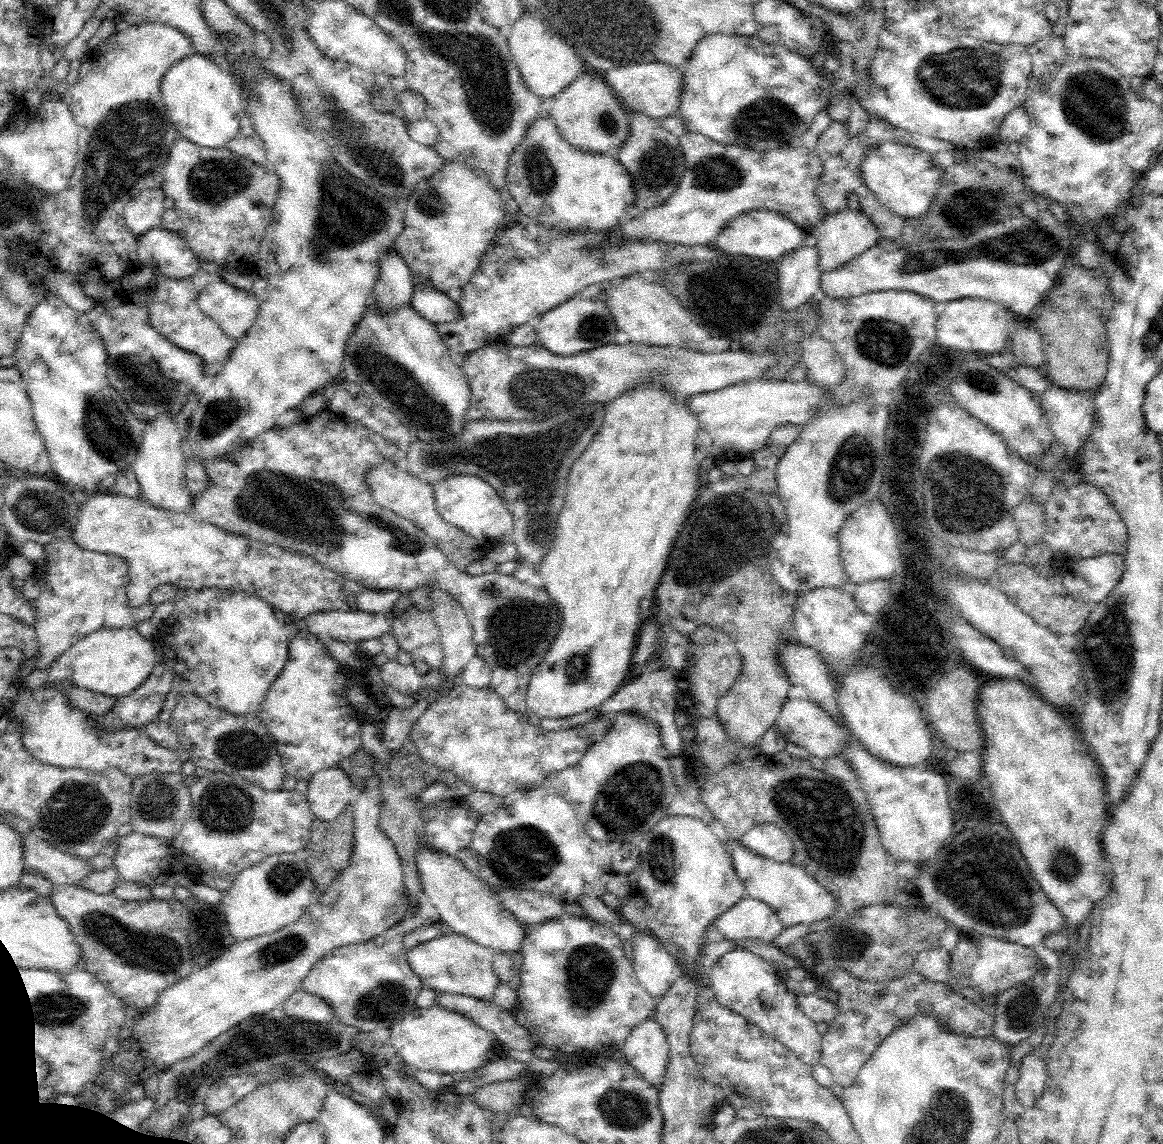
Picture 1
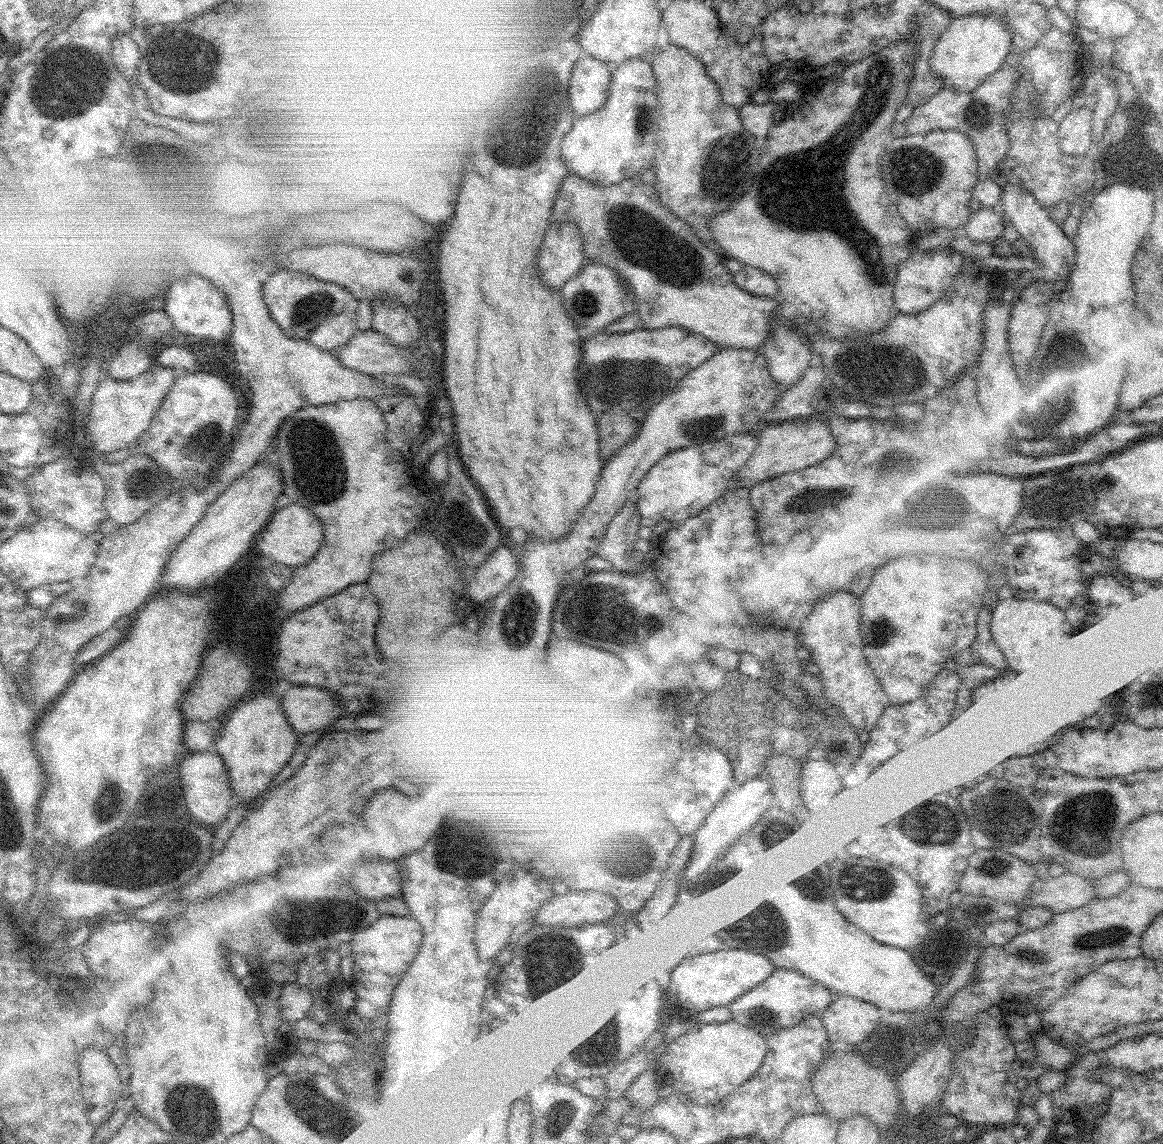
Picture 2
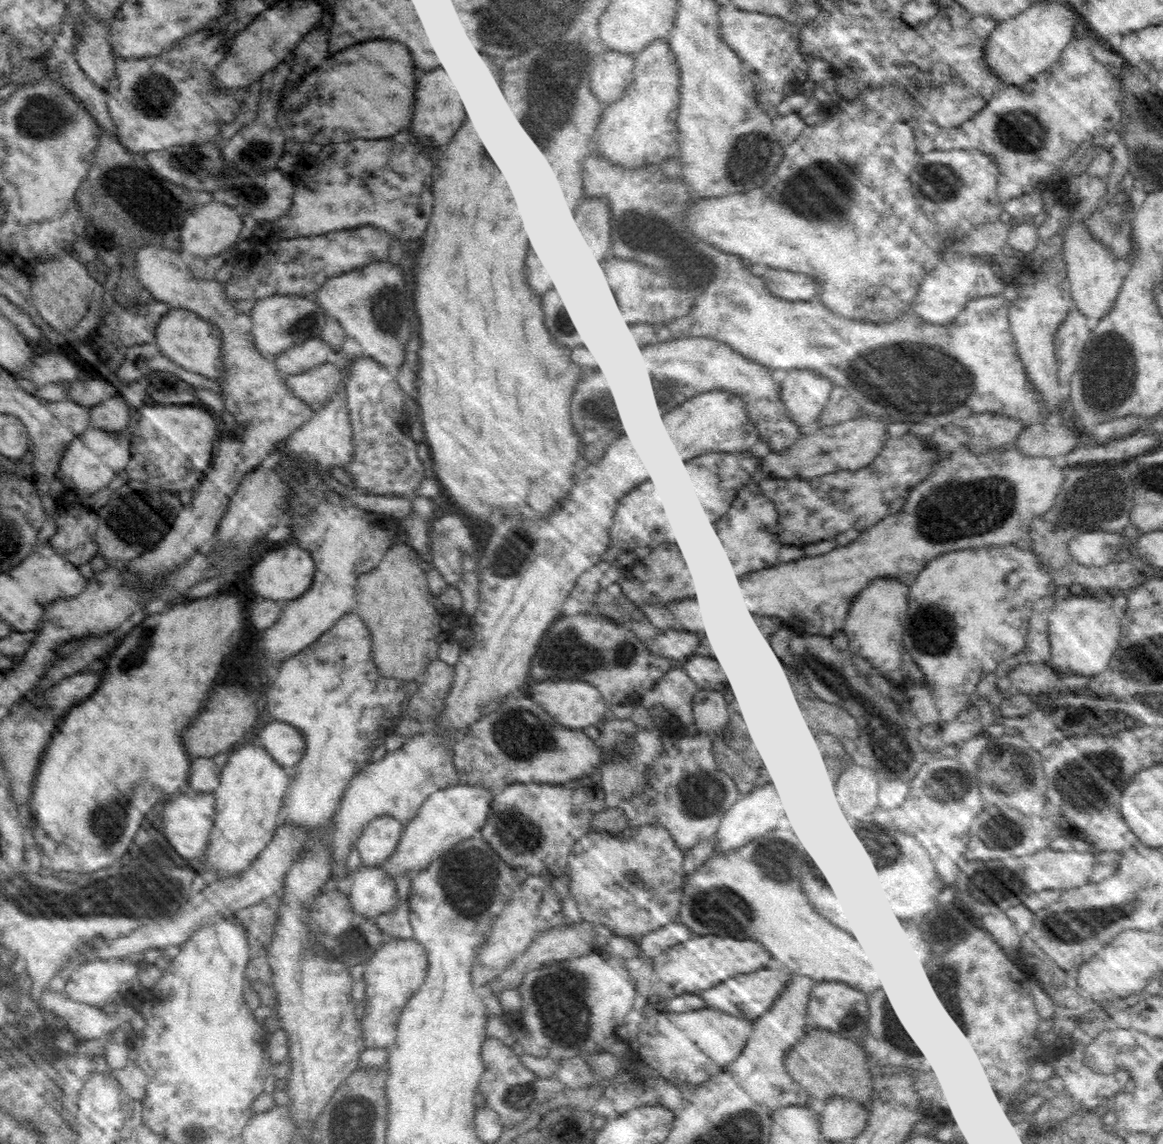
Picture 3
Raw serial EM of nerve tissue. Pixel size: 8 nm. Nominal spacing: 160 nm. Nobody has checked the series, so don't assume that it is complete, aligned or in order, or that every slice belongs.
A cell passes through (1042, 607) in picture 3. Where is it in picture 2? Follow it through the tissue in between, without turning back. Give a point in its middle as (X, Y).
(981, 651)

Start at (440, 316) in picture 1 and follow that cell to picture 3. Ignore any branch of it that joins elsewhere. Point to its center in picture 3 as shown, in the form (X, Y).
(788, 286)

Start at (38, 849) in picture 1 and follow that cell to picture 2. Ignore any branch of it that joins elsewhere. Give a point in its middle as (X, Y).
(1065, 892)

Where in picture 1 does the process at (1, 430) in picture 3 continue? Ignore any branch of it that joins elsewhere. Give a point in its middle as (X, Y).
(1162, 398)

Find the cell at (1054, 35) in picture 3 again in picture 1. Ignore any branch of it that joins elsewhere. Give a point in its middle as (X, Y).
(203, 102)

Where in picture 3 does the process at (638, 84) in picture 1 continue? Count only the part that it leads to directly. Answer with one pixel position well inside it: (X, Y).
(442, 95)

